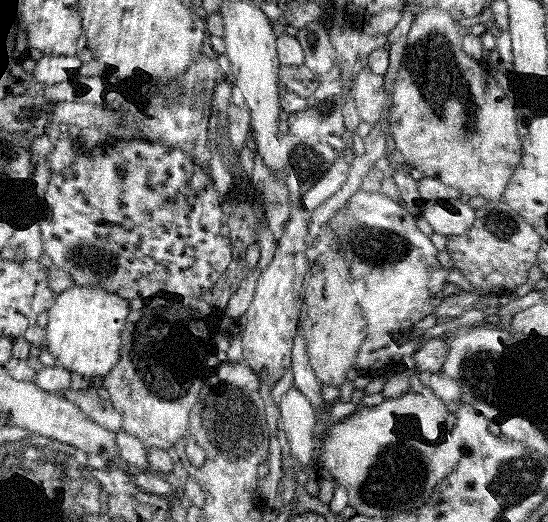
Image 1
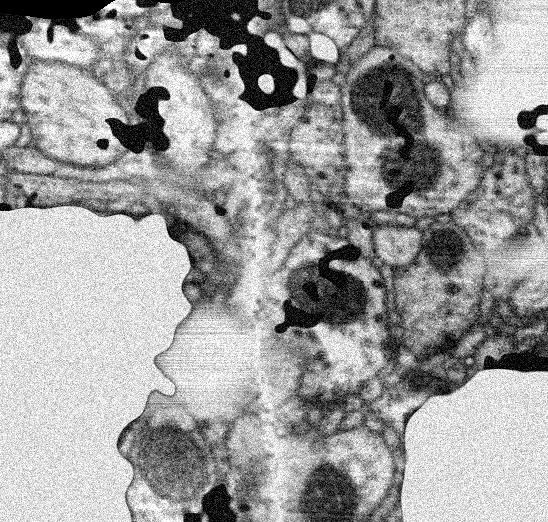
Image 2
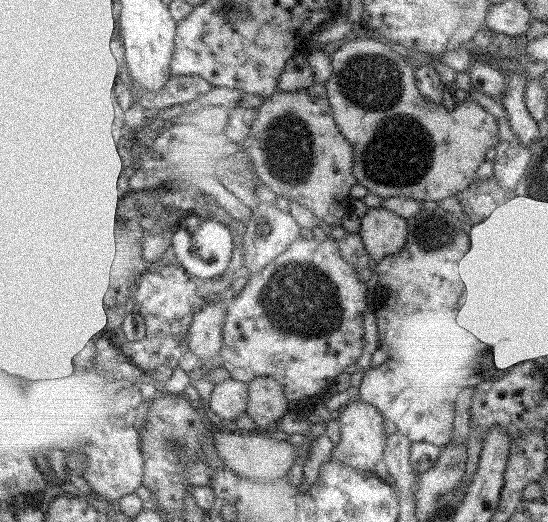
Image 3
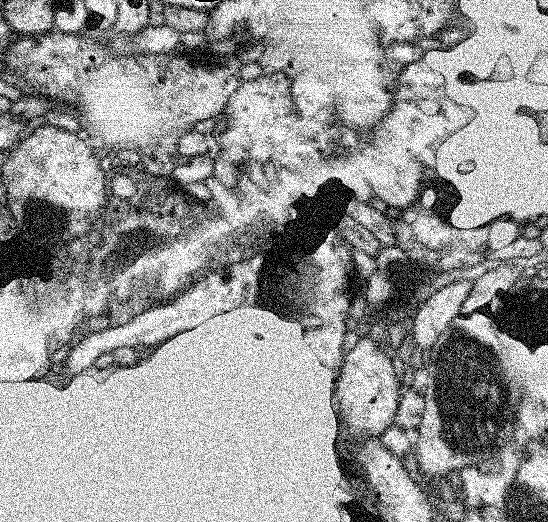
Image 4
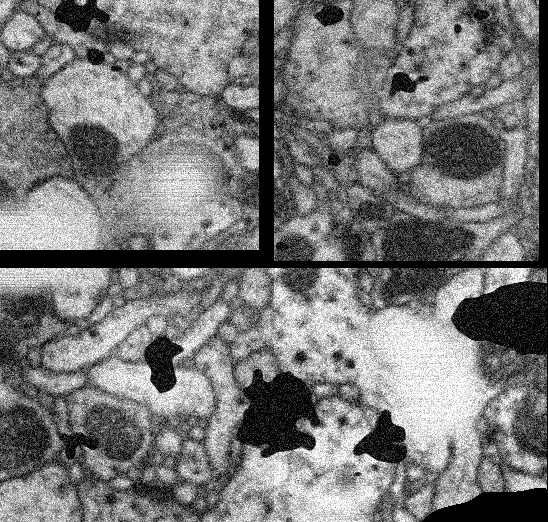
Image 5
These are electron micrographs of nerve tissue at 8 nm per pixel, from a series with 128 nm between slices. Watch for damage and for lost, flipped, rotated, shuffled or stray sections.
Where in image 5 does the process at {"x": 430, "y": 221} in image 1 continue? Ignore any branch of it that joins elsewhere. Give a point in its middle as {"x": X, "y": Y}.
{"x": 399, "y": 143}

